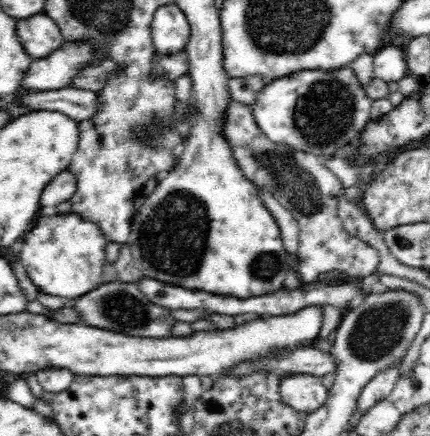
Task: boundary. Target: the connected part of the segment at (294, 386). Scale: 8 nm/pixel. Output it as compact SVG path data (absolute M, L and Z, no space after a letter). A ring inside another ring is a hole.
M291 373L280 378L279 393L284 403L308 415L322 407L329 390L324 388L322 377L309 373Z

